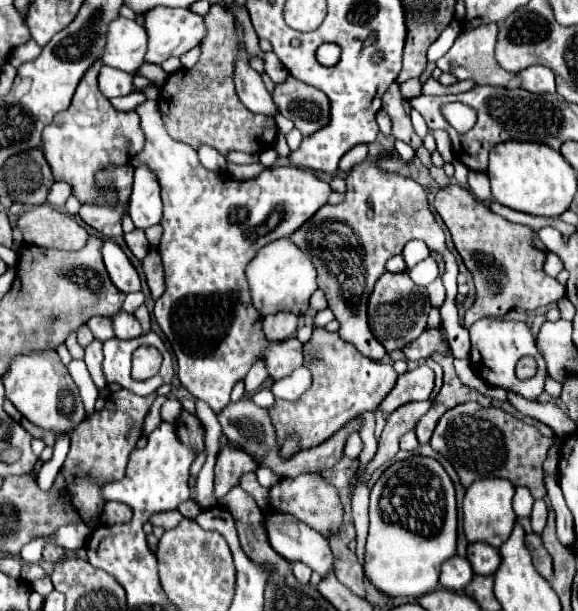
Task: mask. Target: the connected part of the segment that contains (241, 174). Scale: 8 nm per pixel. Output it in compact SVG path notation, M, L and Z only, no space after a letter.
M229 164L227 170L235 180L251 180L255 176L261 174L265 166L263 164L247 164L247 166L239 166L239 164Z

